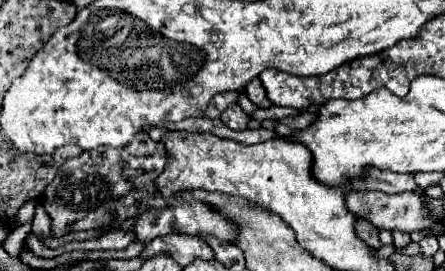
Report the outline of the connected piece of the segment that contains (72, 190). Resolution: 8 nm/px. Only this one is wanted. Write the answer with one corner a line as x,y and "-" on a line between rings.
148,132
136,134
134,140
122,148
100,146
66,160
44,190
42,204
52,218
52,236
60,238
68,232
96,230
114,220
124,222
146,210
166,208
168,202
154,186
154,180
164,172
164,166
166,148
162,142
154,142

